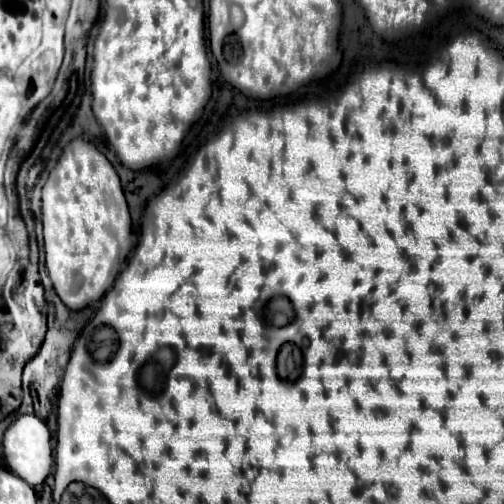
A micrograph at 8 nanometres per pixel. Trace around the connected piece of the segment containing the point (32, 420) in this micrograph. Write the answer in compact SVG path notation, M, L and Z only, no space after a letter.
M34 414L18 416L4 434L2 444L4 444L4 458L6 458L8 468L16 476L26 480L32 488L40 486L46 480L46 476L50 474L50 470L52 470L54 460L52 460L52 444L50 444L50 440L52 440L52 436L50 436L48 426L44 424L44 420L40 420Z

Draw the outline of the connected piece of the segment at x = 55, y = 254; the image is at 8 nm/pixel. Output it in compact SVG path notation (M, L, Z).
M76 138L72 140L48 182L42 190L42 220L44 220L44 250L46 250L46 270L58 292L60 300L70 310L82 310L88 304L100 300L108 288L114 284L114 278L124 268L126 258L132 250L132 218L128 212L128 204L124 200L124 192L120 192L120 178L108 158L90 142Z

